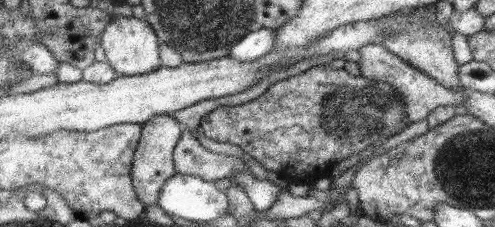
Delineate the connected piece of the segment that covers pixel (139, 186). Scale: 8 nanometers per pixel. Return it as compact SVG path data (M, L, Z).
M172 114L157 115L142 125L140 143L137 146L136 157L133 158L132 183L135 185L136 195L145 207L157 204L159 192L165 186L165 181L176 174L173 151L180 140L183 127Z

